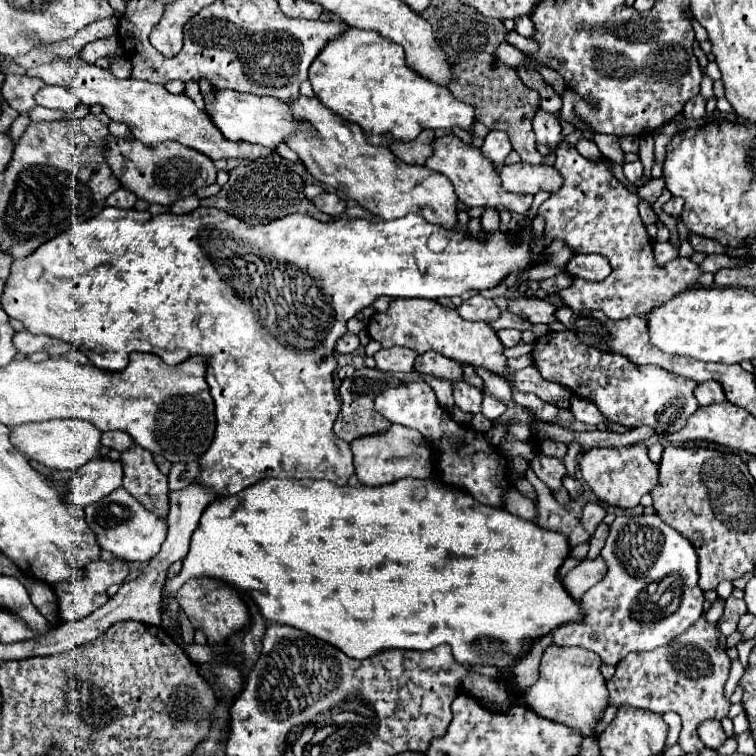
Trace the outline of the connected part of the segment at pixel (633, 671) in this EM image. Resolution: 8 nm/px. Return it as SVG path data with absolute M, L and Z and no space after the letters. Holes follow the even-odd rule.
M705 614L691 626L691 630L683 632L675 642L667 646L655 648L651 652L631 652L617 664L617 672L613 678L605 682L609 690L609 706L639 706L645 710L667 712L673 710L681 716L683 728L679 736L679 746L685 752L699 752L705 744L697 736L697 728L705 720L721 720L729 712L729 700L723 696L723 686L729 676L731 658L717 644L719 626L709 624ZM709 632L713 632L713 646L709 646Z

